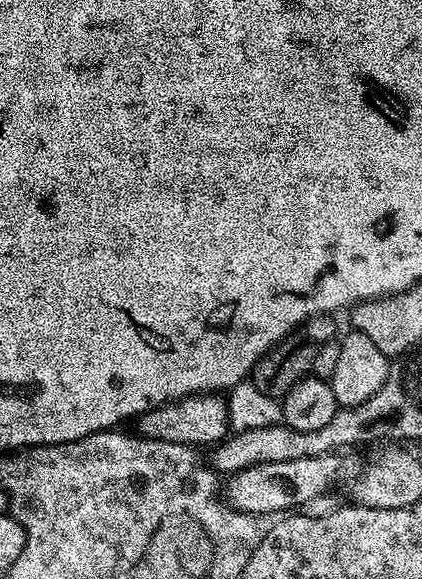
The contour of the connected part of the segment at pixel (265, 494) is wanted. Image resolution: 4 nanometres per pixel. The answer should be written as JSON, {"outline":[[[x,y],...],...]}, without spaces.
{"outline":[[[331,454],[329,456],[313,456],[312,458],[296,458],[288,462],[268,462],[257,464],[233,473],[230,480],[225,481],[224,496],[230,507],[238,512],[246,512],[249,516],[263,518],[269,512],[286,514],[291,510],[301,509],[302,504],[310,502],[317,495],[324,495],[341,480],[357,477],[363,471],[364,464],[354,454]]]}

